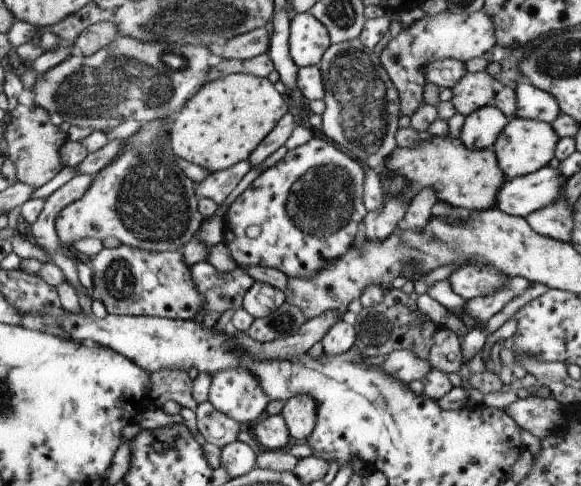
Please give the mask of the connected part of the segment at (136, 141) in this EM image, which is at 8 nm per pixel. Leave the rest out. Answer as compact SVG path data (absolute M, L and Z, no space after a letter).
M155 119L141 124L137 133L127 138L122 153L94 174L87 192L78 201L68 204L57 213L54 229L62 245L71 245L87 237L101 241L111 236L119 240L120 244L142 251L165 252L181 250L192 238L203 220L196 207L199 198L194 193L194 182L181 172L180 166L177 166L171 148L165 151L156 146L159 141L164 141L164 136L167 135L162 131L162 120Z

